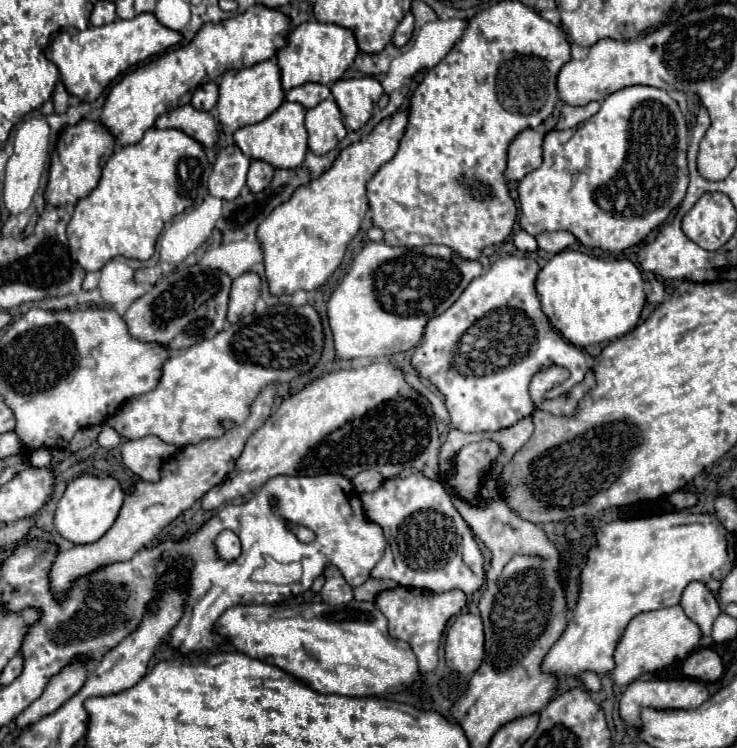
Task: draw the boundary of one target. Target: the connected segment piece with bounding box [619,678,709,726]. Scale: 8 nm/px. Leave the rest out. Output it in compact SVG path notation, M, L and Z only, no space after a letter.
M681 678L681 680L635 680L627 686L627 690L623 692L621 700L619 700L619 712L621 718L629 724L629 726L639 726L639 710L645 706L653 706L653 708L697 708L701 706L705 700L709 698L709 690L705 686L705 682L693 680L693 678Z

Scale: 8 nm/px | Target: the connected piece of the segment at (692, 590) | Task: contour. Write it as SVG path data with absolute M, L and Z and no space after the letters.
M691 582L681 596L681 608L689 620L695 620L703 636L711 636L711 626L721 614L717 598L701 582Z

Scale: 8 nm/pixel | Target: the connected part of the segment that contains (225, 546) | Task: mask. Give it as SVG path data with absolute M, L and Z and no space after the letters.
M223 530L217 540L215 540L215 546L217 546L217 552L223 560L235 560L239 558L241 554L241 542L239 542L239 536L231 530Z

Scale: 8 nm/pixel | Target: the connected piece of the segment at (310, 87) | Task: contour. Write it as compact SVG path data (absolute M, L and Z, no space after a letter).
M313 82L303 84L303 86L297 86L297 88L291 88L291 90L287 92L287 100L289 100L289 102L299 102L299 104L303 104L305 108L313 108L313 106L317 106L319 102L327 100L329 96L331 96L331 90L329 90L327 86L323 86L323 84L313 84Z

